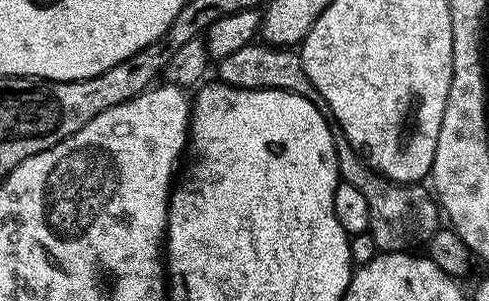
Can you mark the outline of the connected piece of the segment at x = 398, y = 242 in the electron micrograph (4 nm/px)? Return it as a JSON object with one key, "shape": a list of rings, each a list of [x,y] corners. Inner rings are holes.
{"shape":[[[254,41],[243,45],[243,49],[238,49],[236,53],[231,53],[231,57],[220,59],[216,67],[216,78],[229,87],[294,91],[299,97],[307,97],[307,101],[311,101],[311,105],[315,105],[315,109],[323,113],[337,146],[337,170],[340,178],[346,183],[355,185],[355,189],[363,193],[367,206],[371,208],[368,233],[371,237],[375,237],[378,252],[409,253],[414,249],[424,248],[429,238],[442,226],[442,212],[439,210],[434,192],[428,186],[416,183],[393,183],[378,175],[368,163],[362,160],[357,153],[357,148],[351,145],[351,141],[347,141],[347,133],[343,133],[343,125],[335,121],[335,113],[331,113],[331,105],[327,105],[323,93],[319,93],[319,89],[311,85],[301,64],[301,56],[296,50],[287,47],[271,47],[264,41]]]}

